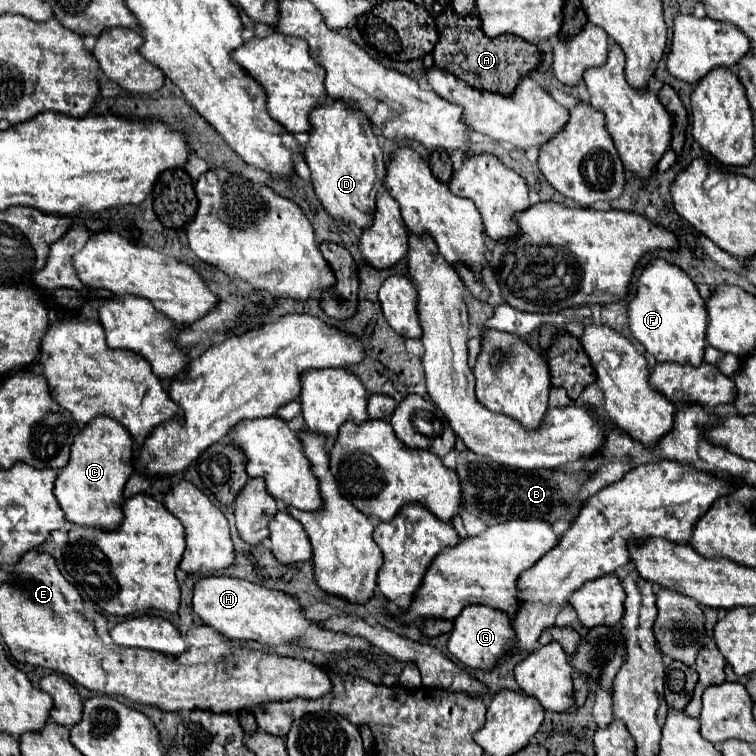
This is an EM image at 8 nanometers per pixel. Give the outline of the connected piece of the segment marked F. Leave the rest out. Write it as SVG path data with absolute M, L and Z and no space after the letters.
M654 258L648 266L640 272L640 288L636 290L634 298L628 304L628 324L630 332L642 346L658 360L658 362L678 362L678 364L702 364L702 354L706 348L706 302L698 294L696 284L690 280L686 272L678 266L668 264L664 258Z

